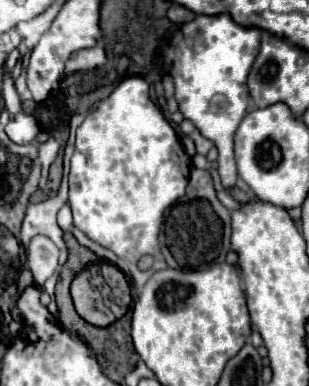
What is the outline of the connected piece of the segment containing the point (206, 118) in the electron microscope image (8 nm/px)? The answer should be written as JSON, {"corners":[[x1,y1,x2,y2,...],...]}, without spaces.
{"corners":[[196,16,192,22,180,26,180,30,174,34,170,46,164,50,164,56,162,56,164,68,174,78,174,86,176,86,174,98,178,100,180,112,202,132,202,136,212,140,218,148,218,172,220,172,224,190,234,188,236,178,238,178,232,144,234,144,234,132,248,108,250,94,246,86,246,76,254,64,258,46,260,46,258,28,244,28,236,24,230,16]]}

